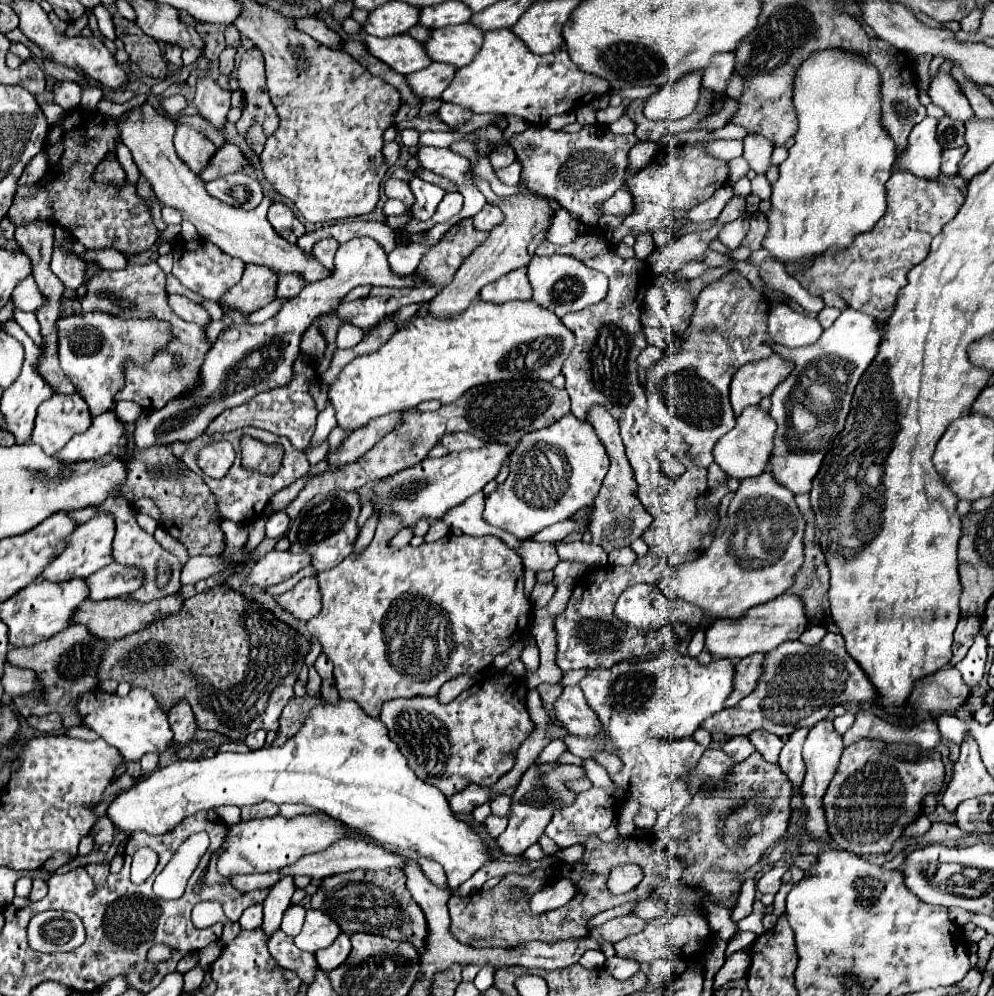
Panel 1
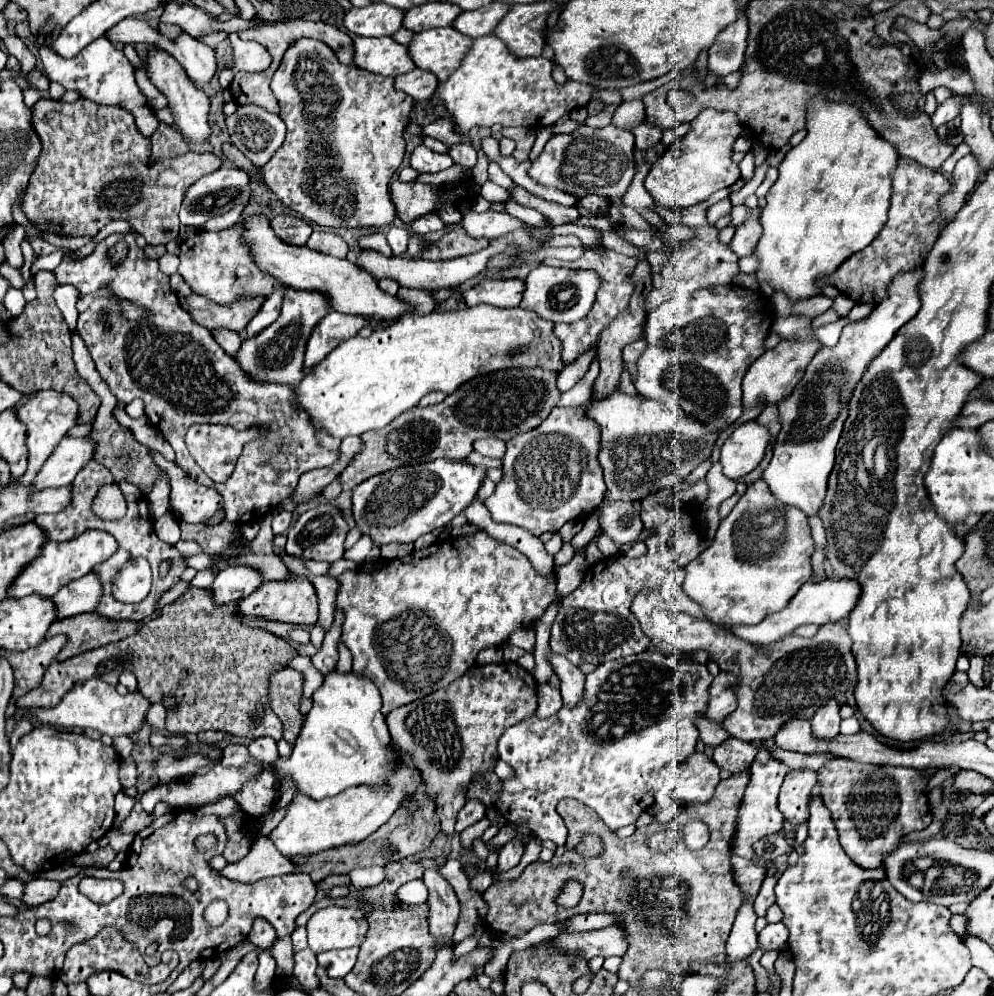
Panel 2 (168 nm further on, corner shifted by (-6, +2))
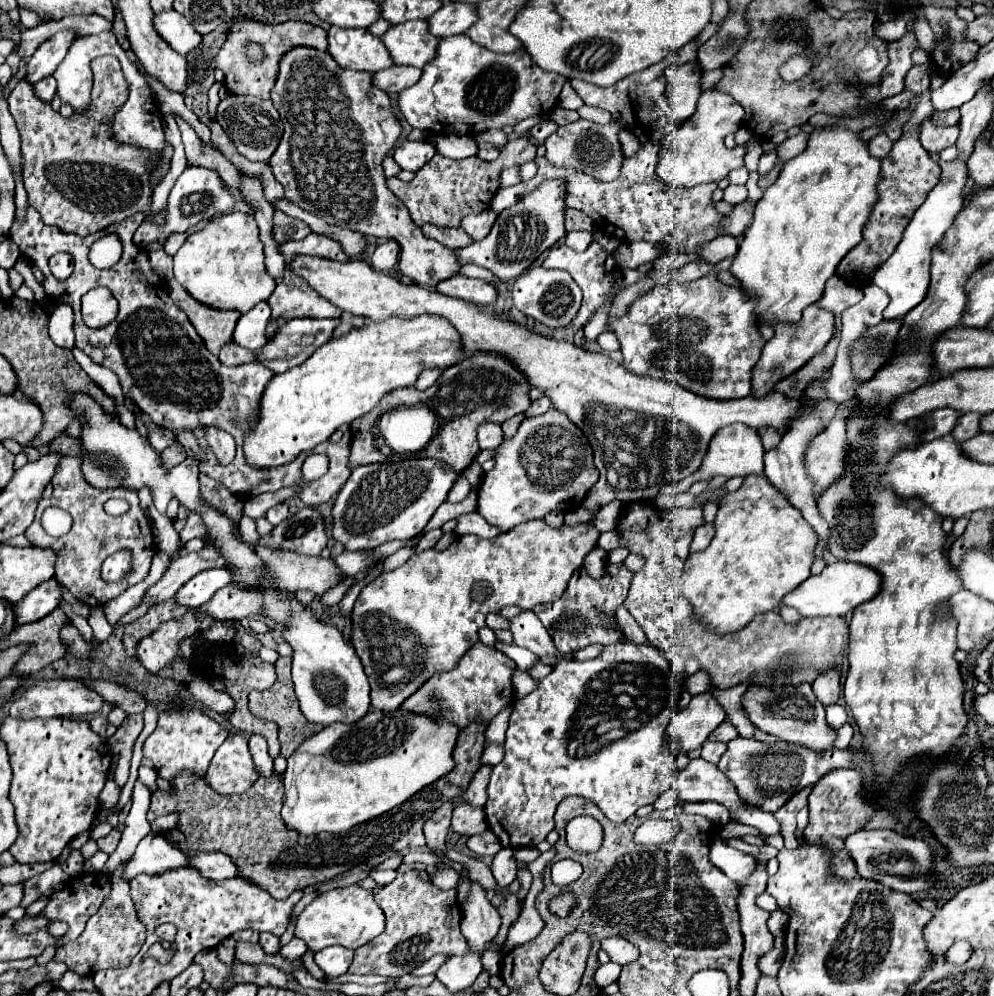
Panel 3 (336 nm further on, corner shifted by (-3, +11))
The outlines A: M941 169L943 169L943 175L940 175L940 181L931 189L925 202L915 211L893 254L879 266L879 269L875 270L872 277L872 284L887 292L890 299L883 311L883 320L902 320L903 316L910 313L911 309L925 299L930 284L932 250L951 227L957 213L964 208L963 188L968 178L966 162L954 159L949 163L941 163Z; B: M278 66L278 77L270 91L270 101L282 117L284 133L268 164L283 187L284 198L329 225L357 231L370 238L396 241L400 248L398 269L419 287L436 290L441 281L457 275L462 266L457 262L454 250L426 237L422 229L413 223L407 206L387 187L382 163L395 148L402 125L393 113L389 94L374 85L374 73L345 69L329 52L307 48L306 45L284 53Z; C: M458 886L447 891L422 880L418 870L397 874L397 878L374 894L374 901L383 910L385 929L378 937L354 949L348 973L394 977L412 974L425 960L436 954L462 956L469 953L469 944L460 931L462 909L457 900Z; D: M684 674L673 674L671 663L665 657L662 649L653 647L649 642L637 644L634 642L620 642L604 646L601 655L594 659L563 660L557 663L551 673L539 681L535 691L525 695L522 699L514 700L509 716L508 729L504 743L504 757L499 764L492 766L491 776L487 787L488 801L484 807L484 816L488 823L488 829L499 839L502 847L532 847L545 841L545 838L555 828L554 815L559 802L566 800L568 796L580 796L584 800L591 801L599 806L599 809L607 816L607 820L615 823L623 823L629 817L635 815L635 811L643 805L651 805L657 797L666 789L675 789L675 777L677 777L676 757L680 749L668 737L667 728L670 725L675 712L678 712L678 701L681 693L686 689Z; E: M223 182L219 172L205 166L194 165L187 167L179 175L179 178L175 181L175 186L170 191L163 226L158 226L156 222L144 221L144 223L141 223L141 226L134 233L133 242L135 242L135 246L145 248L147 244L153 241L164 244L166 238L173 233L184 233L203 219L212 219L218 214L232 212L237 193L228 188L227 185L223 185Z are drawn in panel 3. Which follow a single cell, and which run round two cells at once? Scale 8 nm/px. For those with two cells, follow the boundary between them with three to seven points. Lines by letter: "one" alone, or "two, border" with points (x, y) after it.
A: one
B: one
C: one
D: one
E: one

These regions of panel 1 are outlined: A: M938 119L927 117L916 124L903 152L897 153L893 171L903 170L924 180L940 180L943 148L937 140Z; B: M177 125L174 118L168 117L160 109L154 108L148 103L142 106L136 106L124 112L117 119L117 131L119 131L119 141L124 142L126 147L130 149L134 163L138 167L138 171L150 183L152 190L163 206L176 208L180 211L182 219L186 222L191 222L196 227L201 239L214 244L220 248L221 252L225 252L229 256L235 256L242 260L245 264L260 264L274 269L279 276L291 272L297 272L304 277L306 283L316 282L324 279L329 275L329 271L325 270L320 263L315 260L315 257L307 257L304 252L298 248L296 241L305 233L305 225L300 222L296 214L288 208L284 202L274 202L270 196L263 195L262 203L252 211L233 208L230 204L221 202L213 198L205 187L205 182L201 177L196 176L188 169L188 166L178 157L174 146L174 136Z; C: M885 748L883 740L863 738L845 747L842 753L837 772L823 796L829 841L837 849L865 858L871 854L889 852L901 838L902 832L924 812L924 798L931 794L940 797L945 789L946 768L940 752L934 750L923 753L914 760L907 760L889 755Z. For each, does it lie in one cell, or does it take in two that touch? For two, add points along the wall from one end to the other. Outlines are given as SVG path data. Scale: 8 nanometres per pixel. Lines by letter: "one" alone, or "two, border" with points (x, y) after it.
A: one
B: two, border (272, 203), (266, 210), (267, 221), (277, 233), (295, 245)
C: one

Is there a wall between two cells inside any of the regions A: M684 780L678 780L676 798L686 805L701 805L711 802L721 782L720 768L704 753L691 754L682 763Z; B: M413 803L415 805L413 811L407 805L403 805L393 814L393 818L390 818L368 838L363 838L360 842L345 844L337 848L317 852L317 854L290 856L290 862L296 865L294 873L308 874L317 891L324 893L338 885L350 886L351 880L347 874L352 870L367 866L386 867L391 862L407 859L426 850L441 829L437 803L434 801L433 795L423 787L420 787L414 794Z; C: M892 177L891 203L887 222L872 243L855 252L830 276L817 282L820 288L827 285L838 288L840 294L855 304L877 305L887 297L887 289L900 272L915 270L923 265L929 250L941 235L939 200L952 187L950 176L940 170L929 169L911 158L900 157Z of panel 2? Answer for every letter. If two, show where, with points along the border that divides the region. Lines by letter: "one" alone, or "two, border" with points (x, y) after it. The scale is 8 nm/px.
A: one
B: two, border (346, 875), (344, 873), (334, 873), (324, 877), (315, 885)
C: one

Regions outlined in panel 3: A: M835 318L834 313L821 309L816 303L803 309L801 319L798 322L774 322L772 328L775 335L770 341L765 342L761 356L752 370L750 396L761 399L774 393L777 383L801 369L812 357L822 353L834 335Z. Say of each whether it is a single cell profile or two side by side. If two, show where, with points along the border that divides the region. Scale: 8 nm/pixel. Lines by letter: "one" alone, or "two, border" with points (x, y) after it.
A: one

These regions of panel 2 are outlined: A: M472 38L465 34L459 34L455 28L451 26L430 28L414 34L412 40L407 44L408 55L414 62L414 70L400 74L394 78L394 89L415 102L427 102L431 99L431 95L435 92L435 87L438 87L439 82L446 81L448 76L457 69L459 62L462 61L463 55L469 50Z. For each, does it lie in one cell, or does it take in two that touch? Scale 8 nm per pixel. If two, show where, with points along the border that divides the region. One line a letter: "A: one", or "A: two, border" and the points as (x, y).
A: two, border (415, 67), (431, 71), (439, 81)

